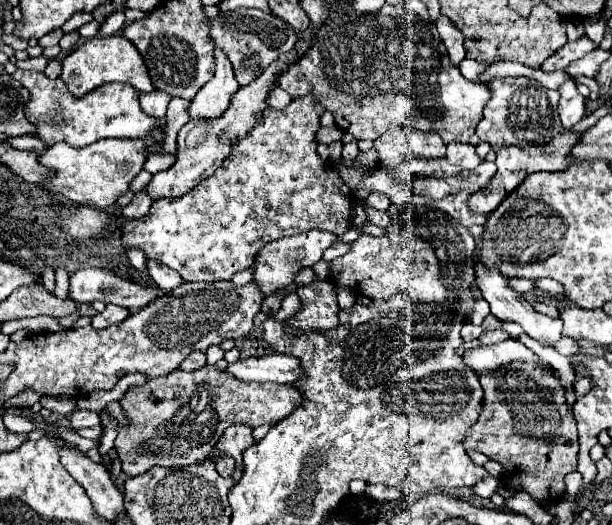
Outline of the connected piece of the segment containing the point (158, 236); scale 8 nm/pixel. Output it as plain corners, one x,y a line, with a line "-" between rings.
314,95
292,99
290,105
280,111
266,109
256,127
238,139
230,155
210,177
206,177
194,191
188,191
178,199
156,199
146,217
124,221
120,217
108,217
92,207
50,207
50,211
54,213
56,223
60,223
68,235
82,243
96,243
96,237
106,229
108,221
114,221
118,231
124,227
122,235
114,231
114,237
118,237
124,247
140,247
148,259
158,259
160,263
178,271
184,281
210,283
230,279
234,273
250,267
250,259
254,257
254,251
262,247
262,243
270,243
284,235
306,233
310,229
342,235
352,227
352,191
342,183
338,171
334,171
334,167
322,161
316,153
318,145
314,133
320,129
322,111
324,107
314,99

